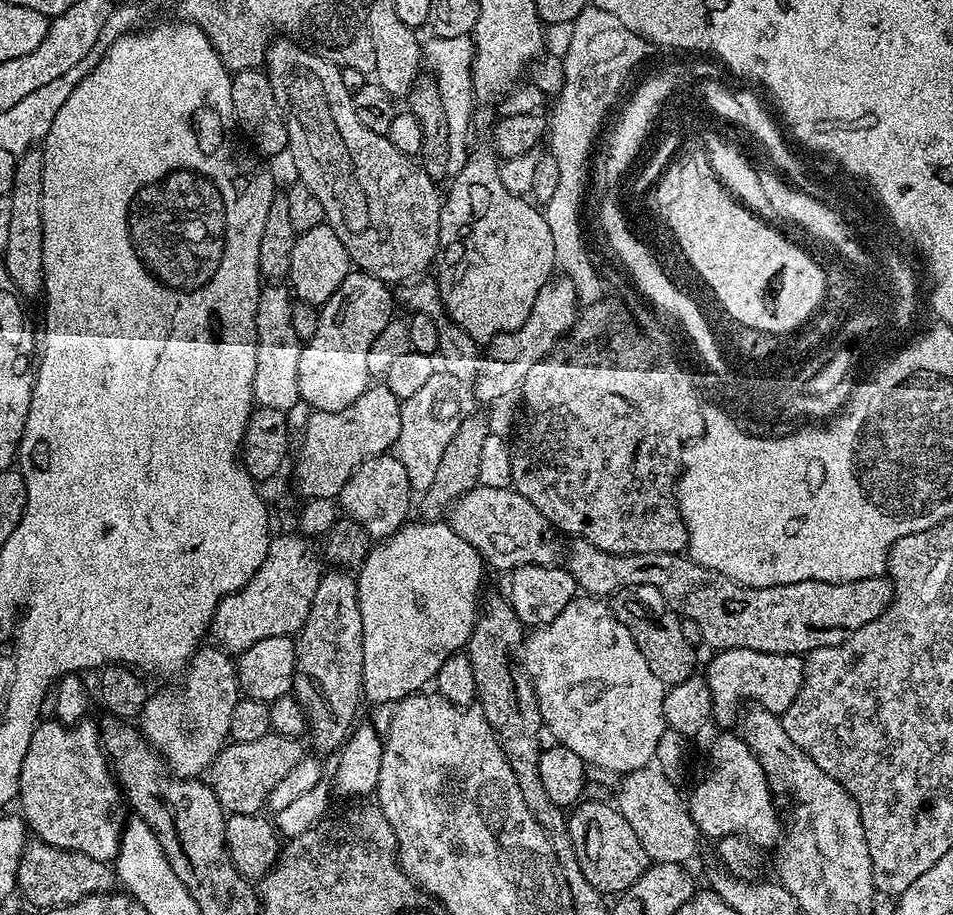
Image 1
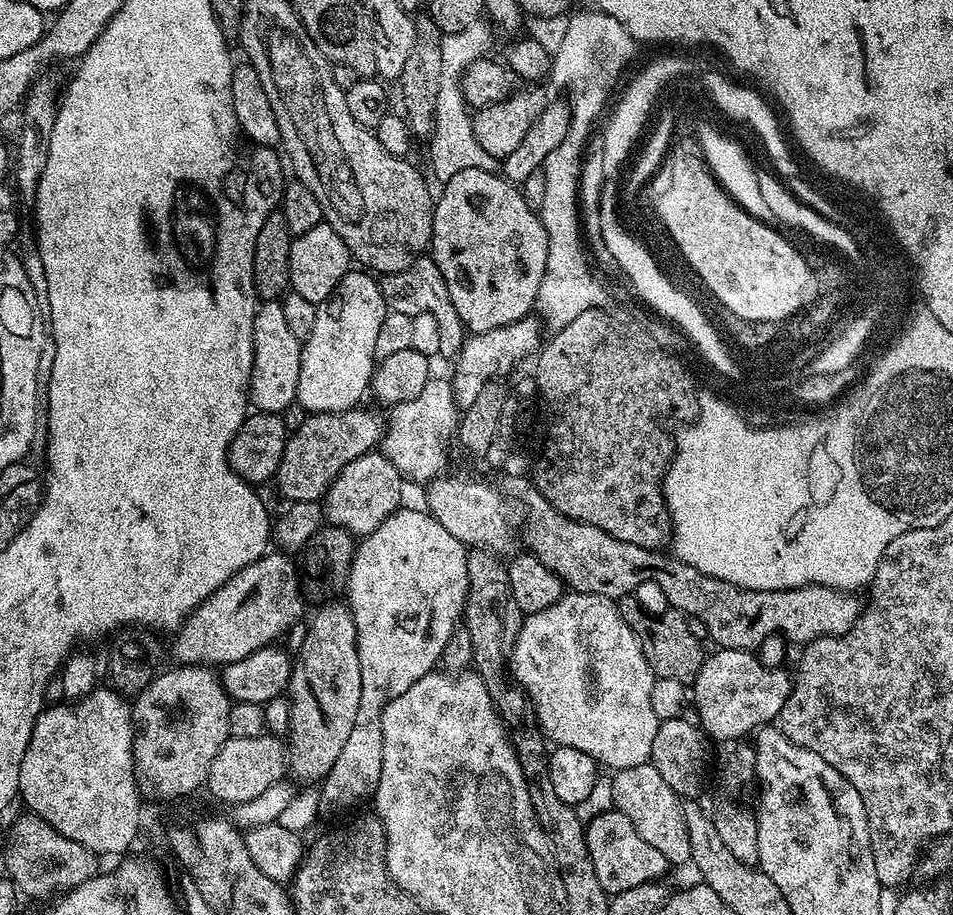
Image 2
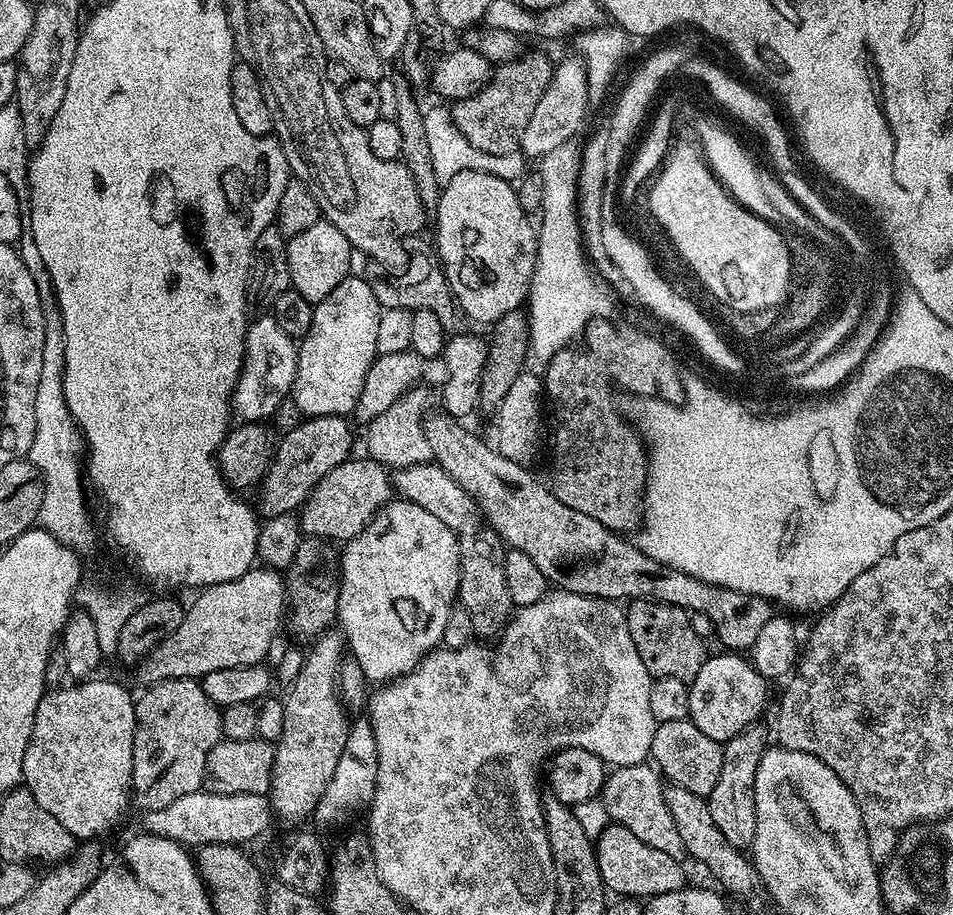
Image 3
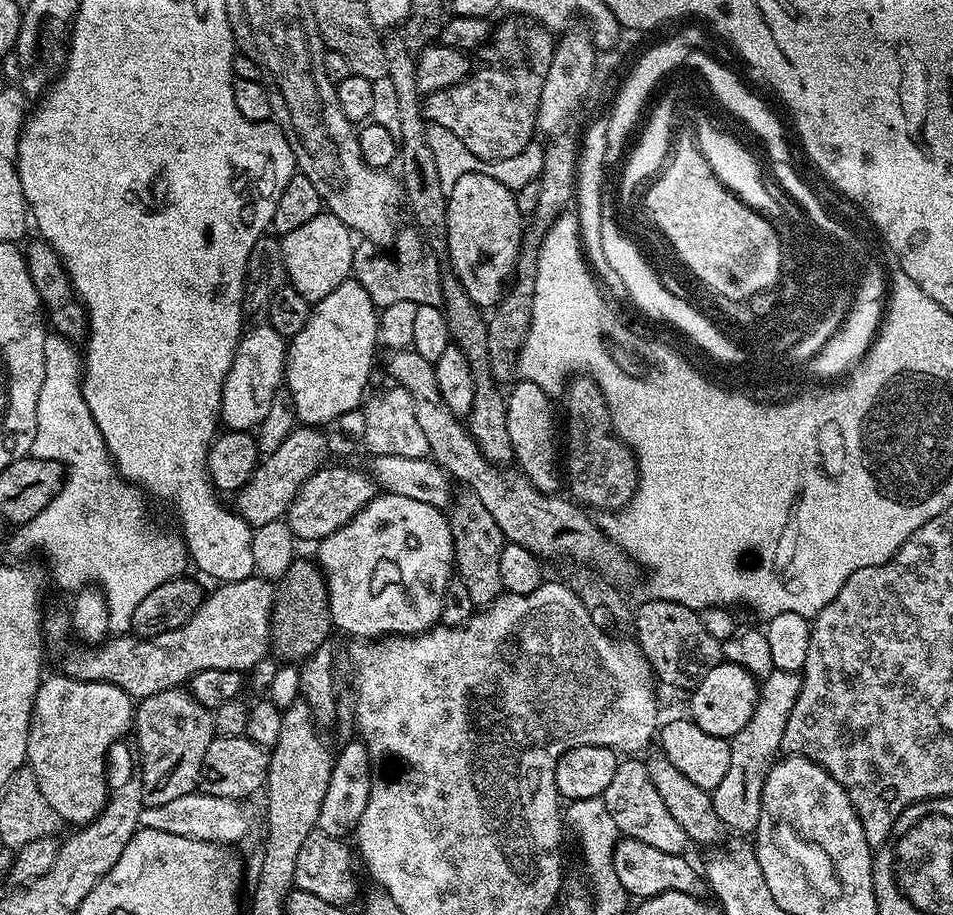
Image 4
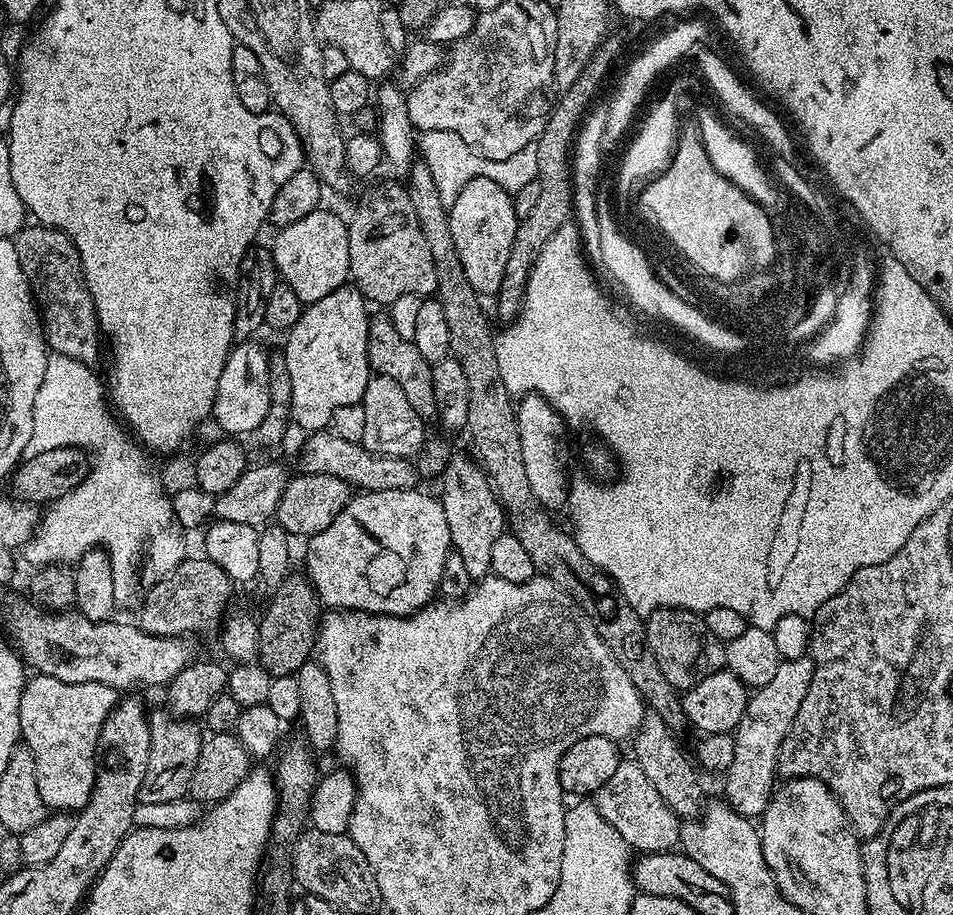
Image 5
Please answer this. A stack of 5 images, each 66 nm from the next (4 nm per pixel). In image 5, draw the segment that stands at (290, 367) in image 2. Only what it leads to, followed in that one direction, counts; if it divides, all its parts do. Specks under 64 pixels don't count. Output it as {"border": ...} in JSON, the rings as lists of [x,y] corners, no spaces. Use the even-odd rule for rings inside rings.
{"border":[[[252,338],[245,339],[229,352],[226,366],[222,366],[222,378],[218,378],[218,394],[212,407],[214,421],[224,431],[221,433],[236,438],[240,438],[243,432],[245,435],[254,431],[262,418],[266,418],[266,410],[270,410],[270,352],[254,341]]]}

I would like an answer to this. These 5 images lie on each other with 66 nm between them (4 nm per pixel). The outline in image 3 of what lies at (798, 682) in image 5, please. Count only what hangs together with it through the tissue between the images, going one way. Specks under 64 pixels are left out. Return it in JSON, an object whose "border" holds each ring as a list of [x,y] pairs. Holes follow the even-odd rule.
{"border":[[[753,726],[742,730],[734,738],[723,745],[724,761],[721,774],[713,790],[706,797],[718,830],[726,834],[726,842],[741,850],[751,849],[754,842],[754,826],[756,825],[756,807],[754,806],[754,778],[758,774],[758,764],[762,762],[762,754],[770,746],[770,736]]]}

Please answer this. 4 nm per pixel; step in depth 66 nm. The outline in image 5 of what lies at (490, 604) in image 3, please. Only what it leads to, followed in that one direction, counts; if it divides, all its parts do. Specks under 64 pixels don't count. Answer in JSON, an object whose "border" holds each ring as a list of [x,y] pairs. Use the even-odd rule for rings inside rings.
{"border":[[[456,455],[449,459],[442,473],[444,493],[439,493],[438,499],[446,514],[446,526],[450,526],[452,547],[466,565],[466,574],[470,574],[475,582],[483,580],[492,571],[490,554],[494,542],[506,530],[506,517],[500,499],[492,491],[492,484],[485,476],[483,468],[469,460]]]}

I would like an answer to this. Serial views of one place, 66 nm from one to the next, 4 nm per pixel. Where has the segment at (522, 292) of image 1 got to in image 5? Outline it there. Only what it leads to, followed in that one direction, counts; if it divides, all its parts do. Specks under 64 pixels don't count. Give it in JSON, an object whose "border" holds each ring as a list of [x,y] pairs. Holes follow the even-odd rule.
{"border":[[[474,178],[462,186],[462,194],[454,198],[448,209],[448,232],[454,234],[454,247],[458,250],[458,258],[462,258],[462,270],[466,270],[466,278],[470,286],[479,292],[481,297],[495,297],[502,286],[502,274],[506,274],[506,258],[510,258],[510,246],[514,246],[514,230],[518,217],[512,205],[512,196],[499,182],[490,178]]]}

